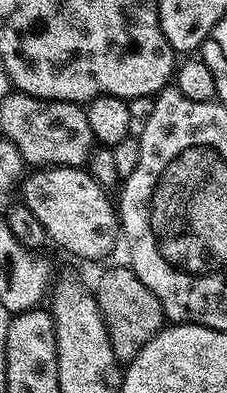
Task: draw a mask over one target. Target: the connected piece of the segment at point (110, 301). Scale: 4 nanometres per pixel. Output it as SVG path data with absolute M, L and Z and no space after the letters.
M123 267L106 269L96 280L94 295L116 359L127 362L138 354L138 350L142 350L142 346L146 346L146 342L150 342L150 338L159 334L161 328L165 327L166 317L162 302L158 302L158 298L146 290L142 278L138 278L131 267Z

